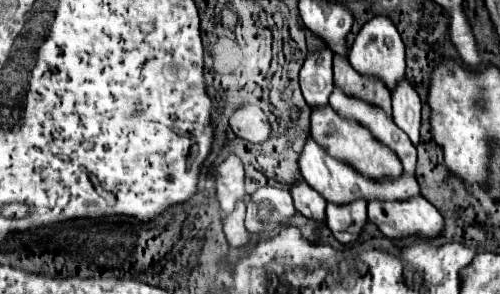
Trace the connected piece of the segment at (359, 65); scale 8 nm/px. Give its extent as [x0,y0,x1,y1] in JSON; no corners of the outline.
[349,17,405,91]

